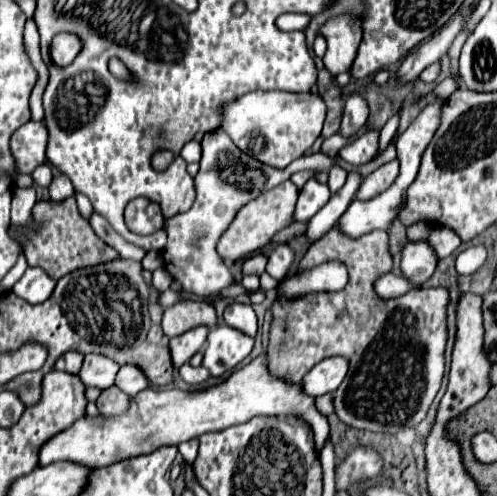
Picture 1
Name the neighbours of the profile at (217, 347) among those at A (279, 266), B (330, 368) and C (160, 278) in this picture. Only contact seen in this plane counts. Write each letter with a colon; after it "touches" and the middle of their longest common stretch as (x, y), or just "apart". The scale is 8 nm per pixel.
A: apart
B: apart
C: apart

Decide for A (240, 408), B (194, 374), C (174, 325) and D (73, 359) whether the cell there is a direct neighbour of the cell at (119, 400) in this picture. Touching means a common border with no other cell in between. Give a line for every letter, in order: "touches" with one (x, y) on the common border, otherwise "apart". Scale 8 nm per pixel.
A: touches (118, 414)
B: apart
C: apart
D: apart

